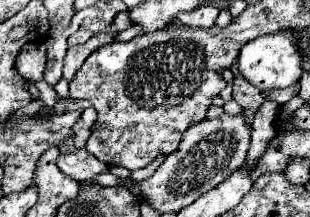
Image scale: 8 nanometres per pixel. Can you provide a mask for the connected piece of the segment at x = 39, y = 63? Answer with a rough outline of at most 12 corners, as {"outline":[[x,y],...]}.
{"outline":[[27,44],[17,56],[23,78],[39,82],[45,70],[45,44]]}

